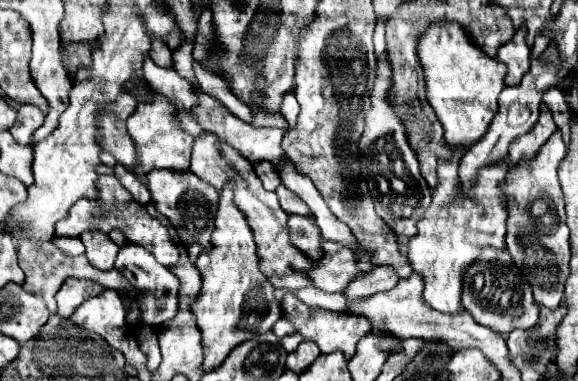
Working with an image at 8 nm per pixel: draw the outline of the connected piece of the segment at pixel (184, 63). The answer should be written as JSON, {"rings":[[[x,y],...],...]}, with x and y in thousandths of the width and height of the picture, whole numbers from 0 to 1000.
{"rings":[[[318,94],[318,115],[304,136],[299,136],[301,181],[317,205],[322,205],[334,220],[341,220],[341,205],[332,173],[332,134],[334,121],[329,102]]]}

